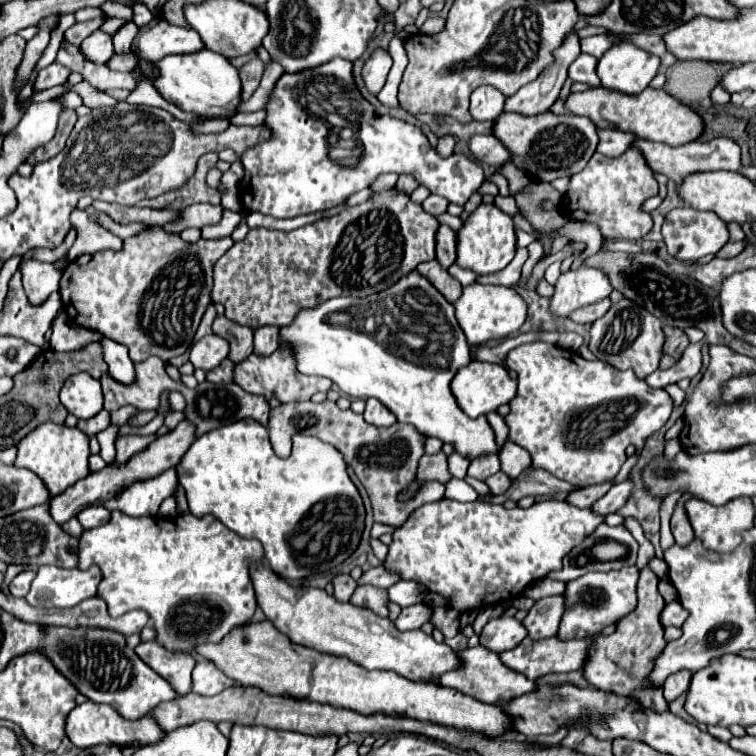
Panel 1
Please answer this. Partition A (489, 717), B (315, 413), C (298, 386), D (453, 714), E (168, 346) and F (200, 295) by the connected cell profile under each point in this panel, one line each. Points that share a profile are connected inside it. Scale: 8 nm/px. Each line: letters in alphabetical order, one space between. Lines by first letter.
A D
B
C
E F

